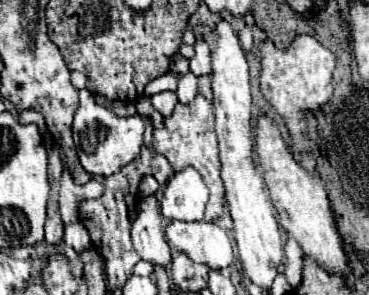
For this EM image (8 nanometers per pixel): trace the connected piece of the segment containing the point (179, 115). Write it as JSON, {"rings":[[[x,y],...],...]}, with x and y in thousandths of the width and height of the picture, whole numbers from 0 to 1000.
{"rings":[[[531,325],[515,353],[477,353],[472,386],[461,400],[444,400],[444,434],[417,441],[417,508],[455,536],[474,583],[485,583],[504,563],[526,563],[553,617],[569,637],[569,685],[553,746],[569,753],[602,719],[607,692],[607,624],[596,603],[596,542],[591,542],[591,475],[580,447],[580,373],[575,353],[553,325]]]}

